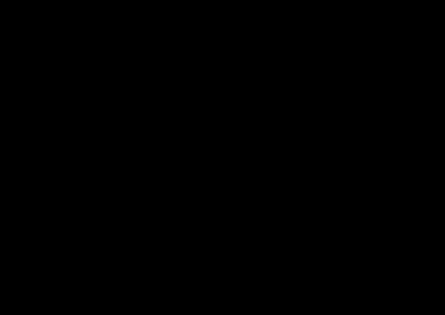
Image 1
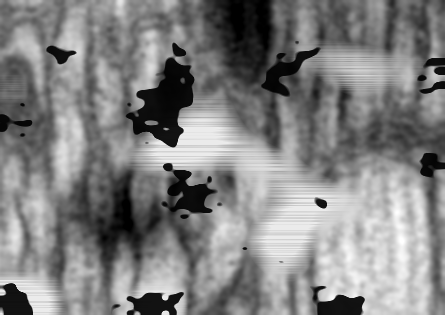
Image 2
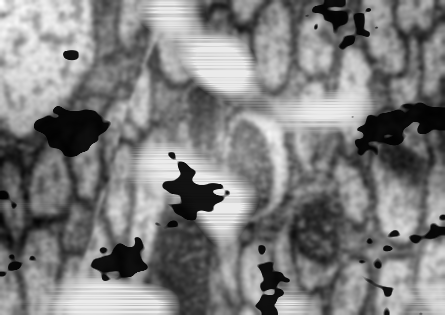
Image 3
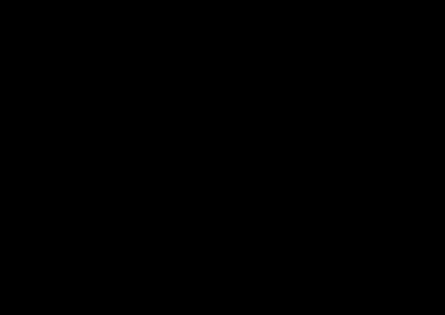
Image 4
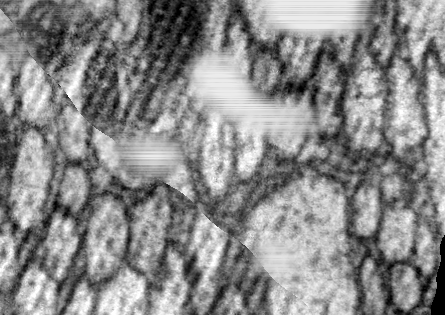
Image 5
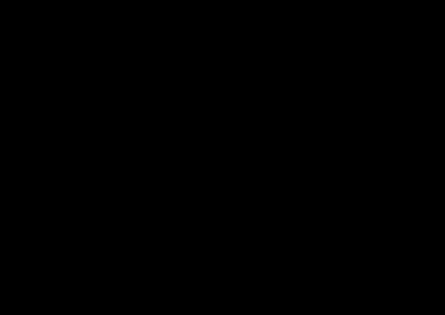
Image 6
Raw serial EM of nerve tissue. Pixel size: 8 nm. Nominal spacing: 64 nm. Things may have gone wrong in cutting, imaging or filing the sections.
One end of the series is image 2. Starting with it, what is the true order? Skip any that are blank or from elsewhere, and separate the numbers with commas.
2, 5, 3

